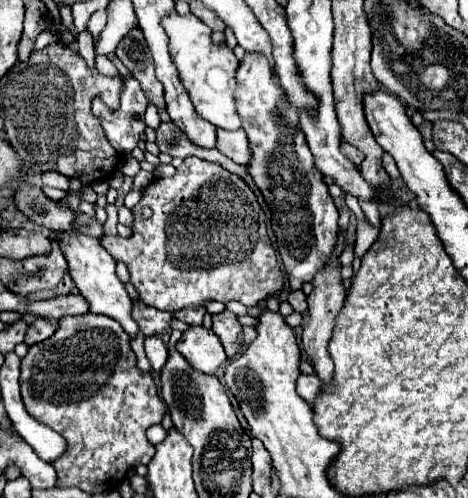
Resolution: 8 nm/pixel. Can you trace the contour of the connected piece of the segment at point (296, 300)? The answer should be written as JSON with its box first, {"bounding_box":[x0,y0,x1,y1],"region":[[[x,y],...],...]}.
{"bounding_box":[287,289,308,314],"region":[[[301,289],[292,292],[292,294],[288,296],[287,301],[291,304],[296,312],[303,314],[308,310],[307,296],[302,292]]]}

